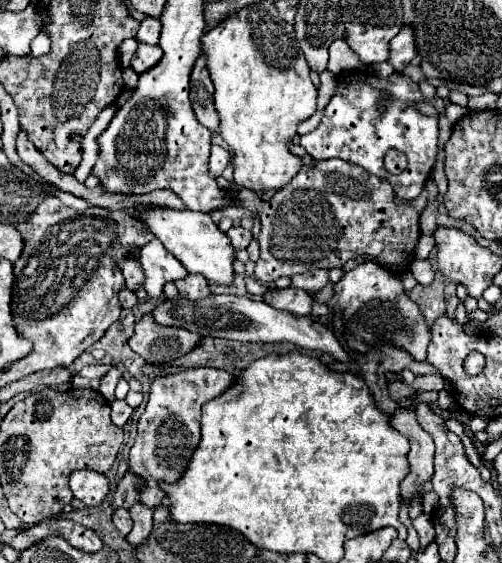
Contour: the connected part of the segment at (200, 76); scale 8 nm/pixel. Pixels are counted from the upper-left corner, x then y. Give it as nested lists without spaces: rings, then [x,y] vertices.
[[[201,56],[197,60],[193,74],[191,74],[191,104],[193,104],[195,118],[205,128],[215,132],[217,124],[219,124],[219,116],[213,106],[213,82],[211,82],[207,66],[205,66],[205,56]]]

